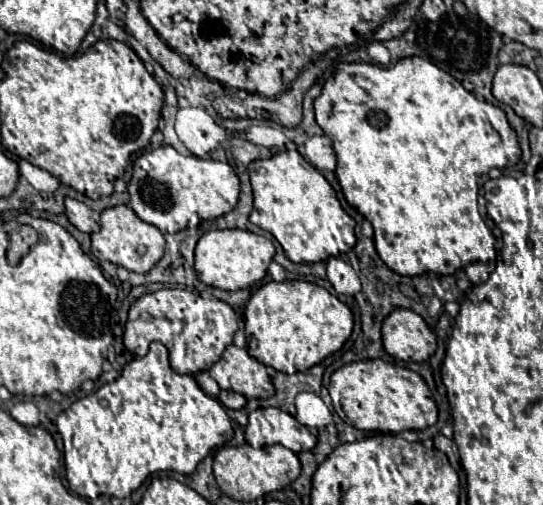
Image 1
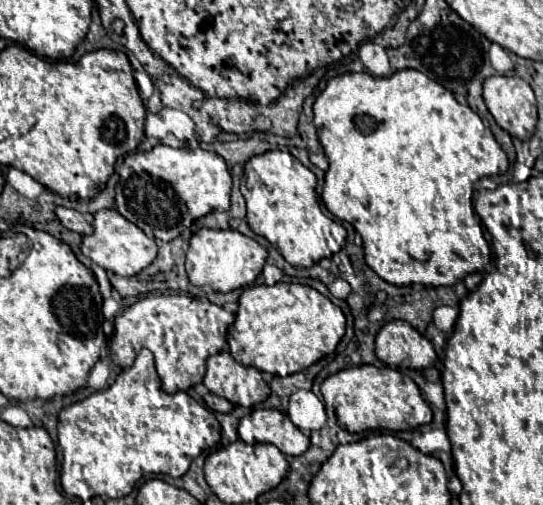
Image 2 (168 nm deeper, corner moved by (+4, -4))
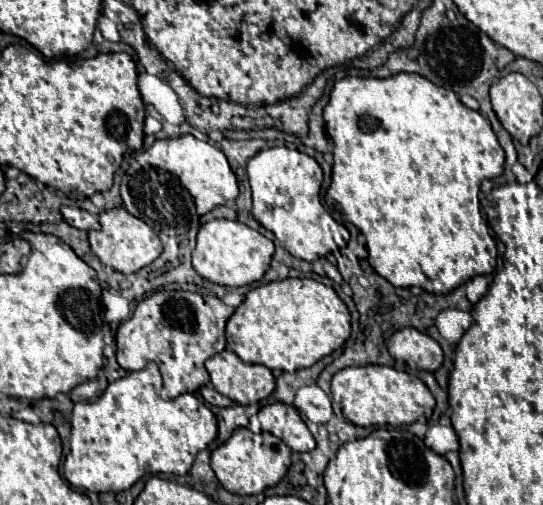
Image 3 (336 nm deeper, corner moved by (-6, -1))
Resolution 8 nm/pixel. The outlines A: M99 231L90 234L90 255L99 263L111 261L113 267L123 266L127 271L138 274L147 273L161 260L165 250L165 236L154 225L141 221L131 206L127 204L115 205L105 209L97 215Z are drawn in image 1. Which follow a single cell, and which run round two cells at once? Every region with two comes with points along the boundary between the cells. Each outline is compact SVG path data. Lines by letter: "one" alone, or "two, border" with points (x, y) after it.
A: one

